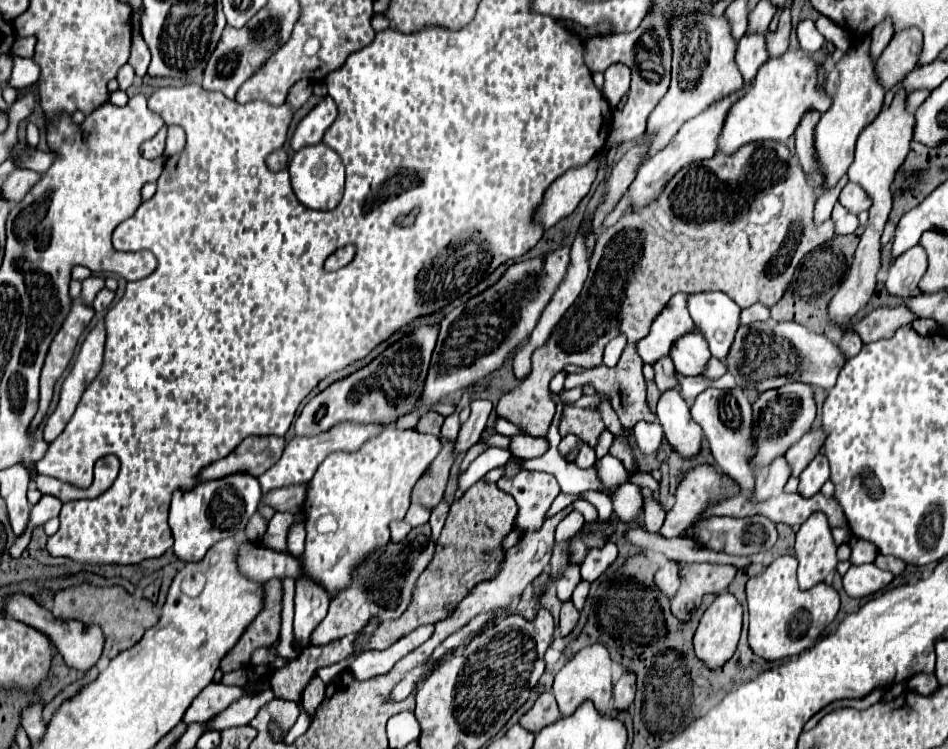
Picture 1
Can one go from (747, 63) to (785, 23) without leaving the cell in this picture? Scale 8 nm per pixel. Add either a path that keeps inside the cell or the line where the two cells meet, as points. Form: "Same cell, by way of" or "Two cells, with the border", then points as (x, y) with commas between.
Two cells, with the border (765, 33), (769, 58)

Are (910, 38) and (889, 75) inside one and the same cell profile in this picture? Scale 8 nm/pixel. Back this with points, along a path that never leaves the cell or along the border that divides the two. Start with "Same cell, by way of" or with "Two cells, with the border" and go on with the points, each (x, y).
Same cell, by way of (903, 57)

